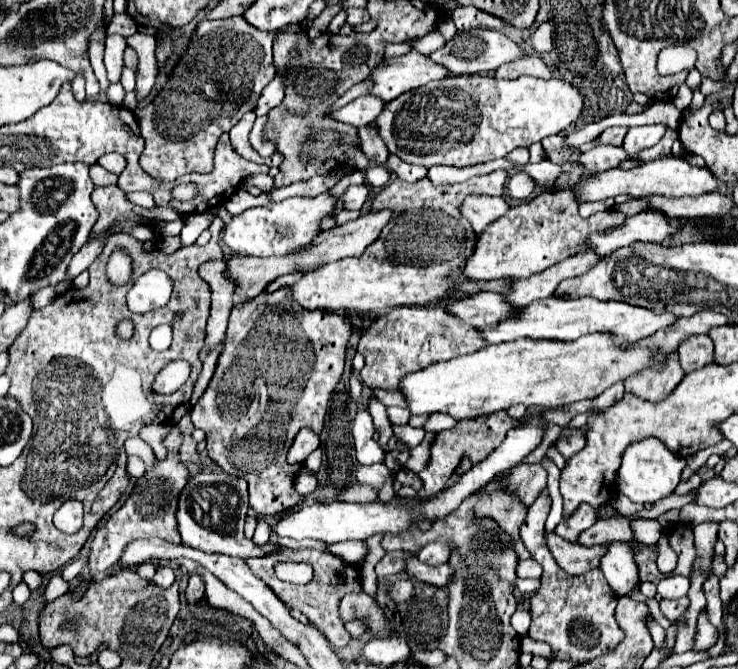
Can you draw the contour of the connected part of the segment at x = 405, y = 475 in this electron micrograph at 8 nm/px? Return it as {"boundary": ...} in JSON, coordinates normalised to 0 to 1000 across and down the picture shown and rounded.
{"boundary":[[[543,703],[543,706],[538,709],[538,717],[541,717],[546,726],[557,726],[557,729],[562,729],[562,732],[570,732],[570,729],[573,729],[568,712],[560,709],[560,706],[551,706],[551,703]]]}

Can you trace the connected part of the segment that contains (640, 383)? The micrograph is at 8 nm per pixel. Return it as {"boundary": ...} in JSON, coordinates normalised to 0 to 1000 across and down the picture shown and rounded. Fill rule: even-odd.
{"boundary":[[[912,526],[904,532],[904,544],[893,550],[893,556],[871,556],[871,562],[855,562],[855,568],[847,568],[847,583],[866,595],[893,601],[915,583],[925,562],[928,556],[920,544],[920,529]]]}

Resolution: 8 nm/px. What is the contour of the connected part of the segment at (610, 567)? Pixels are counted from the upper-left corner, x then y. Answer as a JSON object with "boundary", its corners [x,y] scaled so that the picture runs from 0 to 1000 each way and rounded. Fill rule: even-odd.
{"boundary":[[[831,810],[814,834],[814,855],[836,891],[852,891],[866,876],[858,813],[863,810]]]}

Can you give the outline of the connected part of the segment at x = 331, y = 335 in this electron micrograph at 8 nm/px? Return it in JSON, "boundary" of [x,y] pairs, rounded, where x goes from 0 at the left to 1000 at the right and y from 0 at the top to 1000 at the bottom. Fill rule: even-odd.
{"boundary":[[[389,430],[370,439],[356,436],[313,463],[308,508],[294,538],[294,550],[280,583],[259,610],[259,628],[280,649],[283,685],[305,706],[316,706],[335,717],[337,753],[351,771],[373,771],[411,750],[411,741],[400,732],[400,714],[408,694],[389,694],[389,673],[408,640],[421,640],[427,649],[438,643],[451,583],[465,559],[473,502],[476,484],[470,475],[438,463],[416,466],[392,445]]]}

